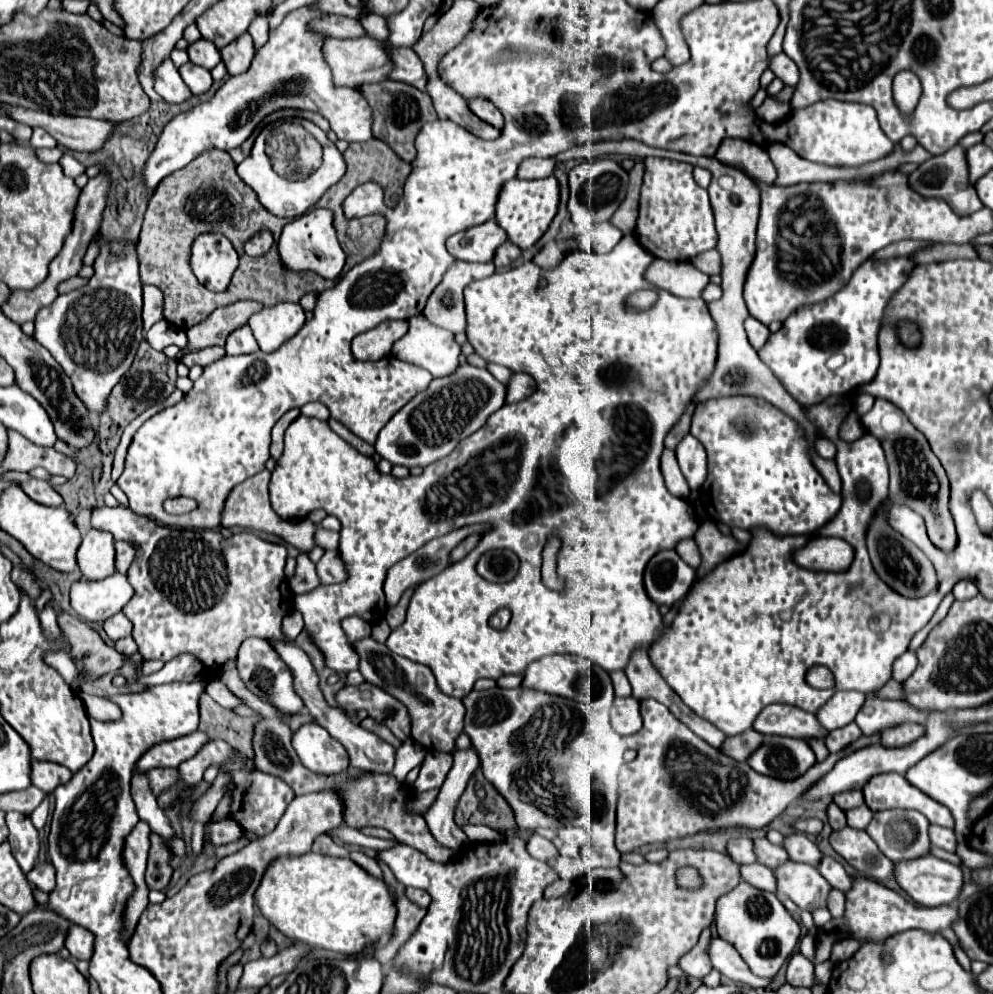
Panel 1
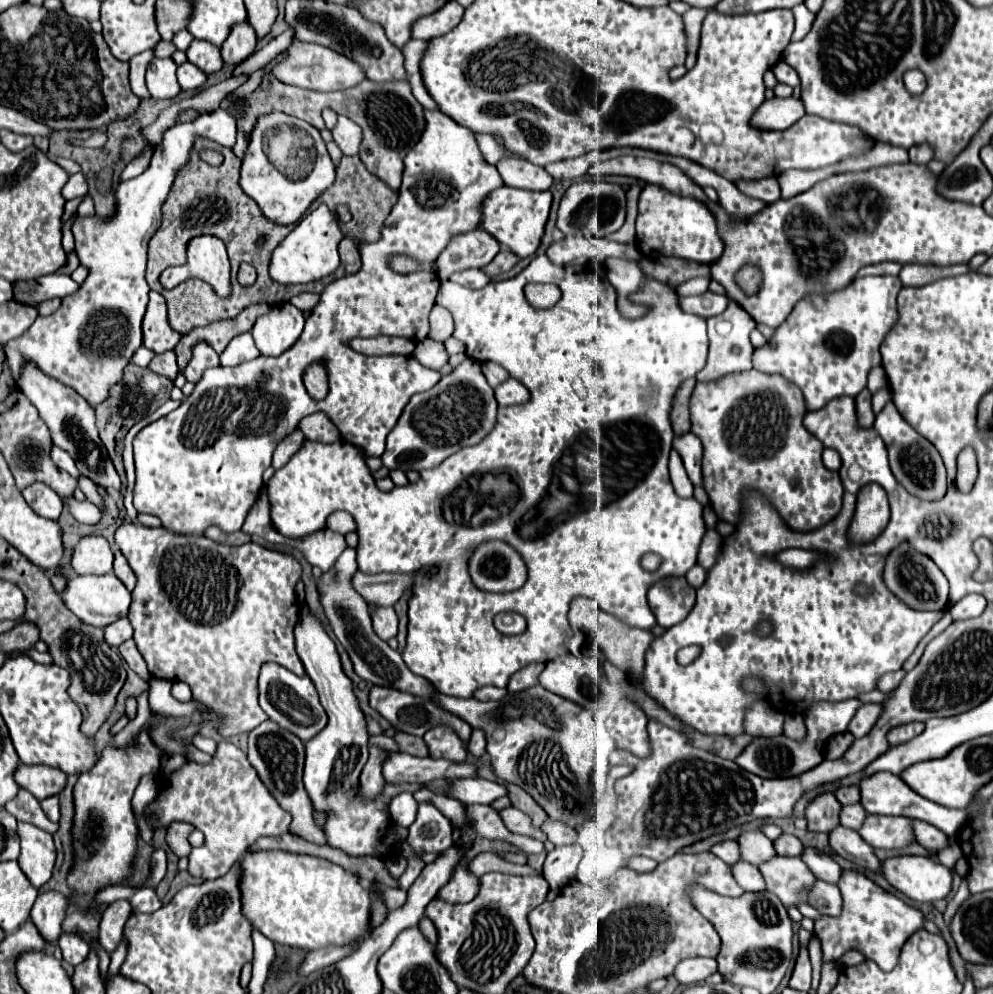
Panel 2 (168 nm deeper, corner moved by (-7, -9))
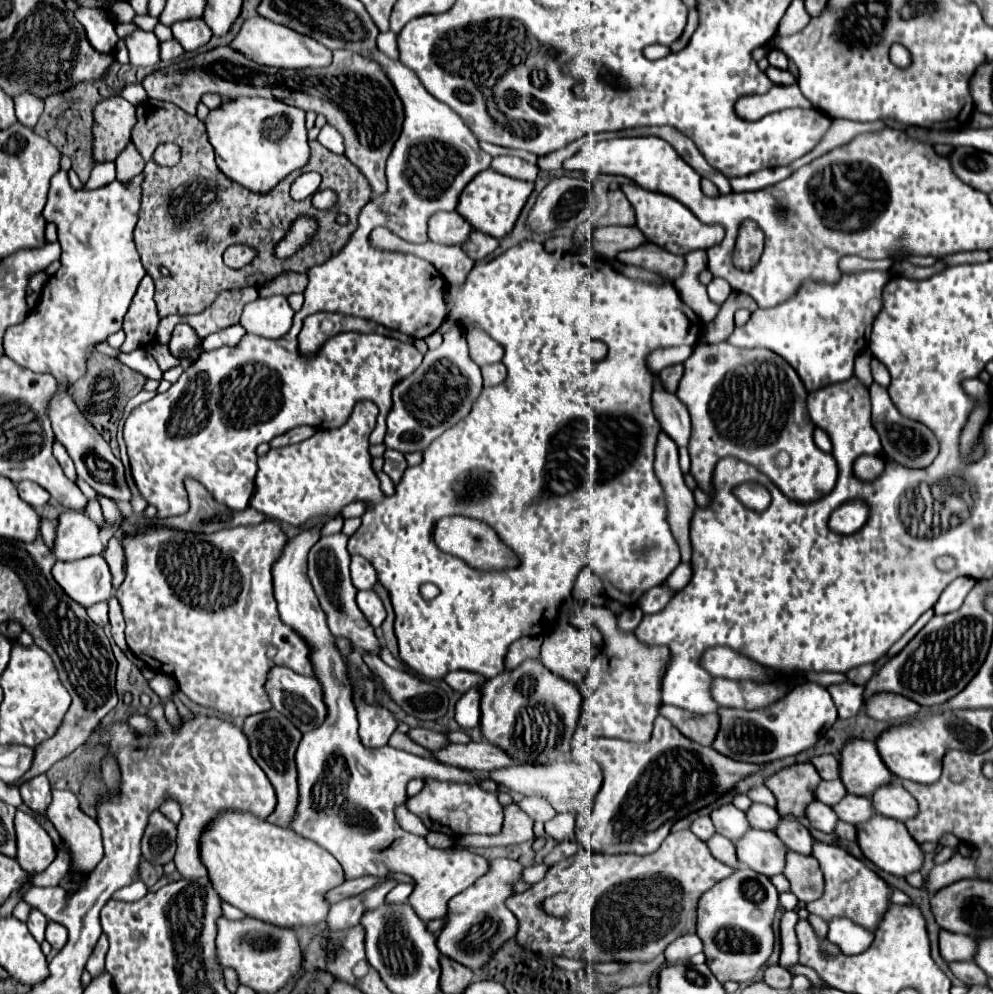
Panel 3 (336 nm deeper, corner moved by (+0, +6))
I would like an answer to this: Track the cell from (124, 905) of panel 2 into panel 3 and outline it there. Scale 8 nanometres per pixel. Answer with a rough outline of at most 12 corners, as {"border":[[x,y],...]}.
{"border":[[99,938],[87,970],[99,976],[105,966],[105,954],[109,940]]}

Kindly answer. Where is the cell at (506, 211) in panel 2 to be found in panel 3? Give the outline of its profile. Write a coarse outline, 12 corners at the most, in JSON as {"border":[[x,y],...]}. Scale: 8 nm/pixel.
{"border":[[489,170],[455,210],[475,230],[505,238],[533,182]]}

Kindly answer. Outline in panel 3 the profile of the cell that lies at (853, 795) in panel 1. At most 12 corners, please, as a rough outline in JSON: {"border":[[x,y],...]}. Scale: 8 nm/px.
{"border":[[835,756],[811,760],[823,780],[839,778],[839,760]]}

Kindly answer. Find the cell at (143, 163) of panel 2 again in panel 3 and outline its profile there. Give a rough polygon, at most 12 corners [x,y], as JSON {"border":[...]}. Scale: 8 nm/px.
{"border":[[115,162],[95,164],[85,188],[115,180]]}

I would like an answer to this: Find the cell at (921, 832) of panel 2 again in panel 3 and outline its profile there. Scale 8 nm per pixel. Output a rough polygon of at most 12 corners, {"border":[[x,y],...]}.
{"border":[[899,782],[879,788],[871,800],[881,816],[913,820],[917,800]]}

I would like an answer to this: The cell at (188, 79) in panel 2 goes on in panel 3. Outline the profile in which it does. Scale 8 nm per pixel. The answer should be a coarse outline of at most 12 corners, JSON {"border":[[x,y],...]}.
{"border":[[177,40],[161,42],[161,60],[177,60],[185,50]]}

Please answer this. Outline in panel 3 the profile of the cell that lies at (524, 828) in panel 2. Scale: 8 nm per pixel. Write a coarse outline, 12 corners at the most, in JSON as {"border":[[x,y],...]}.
{"border":[[505,806],[497,836],[467,834],[455,846],[509,846],[533,838],[533,820]]}

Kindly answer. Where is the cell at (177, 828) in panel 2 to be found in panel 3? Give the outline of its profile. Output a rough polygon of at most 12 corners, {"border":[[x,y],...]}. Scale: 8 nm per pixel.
{"border":[[159,810],[141,840],[143,858],[173,860],[177,826]]}

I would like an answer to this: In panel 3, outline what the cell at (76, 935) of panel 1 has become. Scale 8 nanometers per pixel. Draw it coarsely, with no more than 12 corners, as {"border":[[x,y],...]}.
{"border":[[47,924],[47,942],[61,950],[67,944],[67,928]]}

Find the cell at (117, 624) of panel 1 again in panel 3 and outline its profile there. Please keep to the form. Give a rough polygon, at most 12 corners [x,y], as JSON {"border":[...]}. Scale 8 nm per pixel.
{"border":[[107,602],[91,606],[89,618],[99,626],[109,624]]}

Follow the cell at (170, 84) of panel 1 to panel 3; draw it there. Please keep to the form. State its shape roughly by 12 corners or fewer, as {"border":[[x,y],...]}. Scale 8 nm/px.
{"border":[[137,30],[125,38],[133,66],[153,68],[161,62],[153,32]]}

